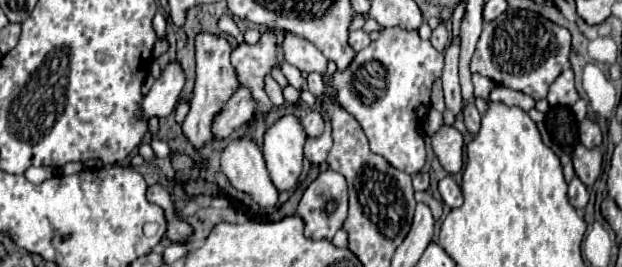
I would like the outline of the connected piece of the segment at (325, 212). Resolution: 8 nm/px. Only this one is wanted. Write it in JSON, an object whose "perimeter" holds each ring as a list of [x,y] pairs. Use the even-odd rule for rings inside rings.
{"perimeter":[[[334,171],[320,173],[304,191],[298,217],[304,221],[304,235],[332,241],[348,213],[346,179]]]}

